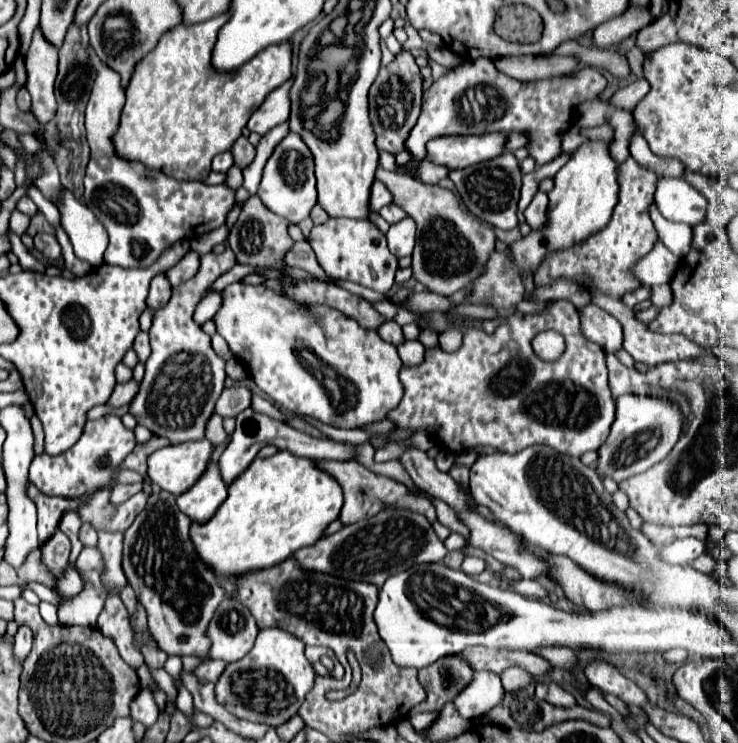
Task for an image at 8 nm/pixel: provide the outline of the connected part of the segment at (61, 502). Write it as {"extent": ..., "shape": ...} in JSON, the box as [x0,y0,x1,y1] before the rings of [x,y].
{"extent":[26,483,88,543],"shape":[[[28,483],[26,487],[28,497],[36,503],[38,507],[38,535],[40,535],[40,543],[44,543],[58,527],[58,521],[62,517],[62,513],[66,509],[76,509],[88,495],[80,497],[80,499],[64,499],[64,497],[48,497],[42,495],[32,483]]]}

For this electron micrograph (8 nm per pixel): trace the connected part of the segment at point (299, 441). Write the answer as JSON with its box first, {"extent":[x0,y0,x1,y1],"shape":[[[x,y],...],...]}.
{"extent":[220,409,352,483],"shape":[[[244,409],[242,413],[236,415],[236,431],[234,431],[232,441],[228,443],[226,451],[220,457],[220,469],[222,469],[224,481],[232,483],[236,479],[236,475],[240,475],[252,463],[256,453],[266,445],[276,445],[278,449],[288,449],[290,453],[294,453],[298,457],[308,457],[308,459],[352,459],[352,445],[344,445],[344,443],[330,441],[330,439],[314,439],[306,433],[292,429],[286,423],[270,419],[268,415],[256,413],[252,409]]]}

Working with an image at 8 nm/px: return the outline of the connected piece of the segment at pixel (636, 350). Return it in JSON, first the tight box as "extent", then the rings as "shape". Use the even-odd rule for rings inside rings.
{"extent":[592,291,712,367],"shape":[[[592,291],[592,301],[596,305],[600,305],[602,309],[606,309],[610,315],[614,315],[622,327],[624,327],[624,349],[634,357],[634,361],[642,361],[650,367],[654,365],[660,365],[660,363],[666,363],[666,361],[682,361],[682,359],[700,359],[700,357],[706,357],[706,355],[712,355],[712,351],[708,351],[706,347],[698,345],[698,343],[692,343],[688,337],[684,335],[662,335],[662,333],[652,333],[644,323],[636,321],[634,319],[634,313],[632,309],[624,307],[624,303],[620,299],[612,299],[612,297],[606,297],[598,291]]]}

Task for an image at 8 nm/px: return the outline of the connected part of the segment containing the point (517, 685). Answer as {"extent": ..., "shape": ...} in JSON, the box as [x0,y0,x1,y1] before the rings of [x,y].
{"extent":[500,667,536,693],"shape":[[[510,667],[510,669],[506,669],[500,677],[502,677],[502,685],[504,685],[504,689],[506,689],[508,693],[518,691],[518,689],[524,689],[524,687],[528,687],[530,683],[536,683],[534,677],[532,677],[528,671],[520,669],[520,667]]]}

